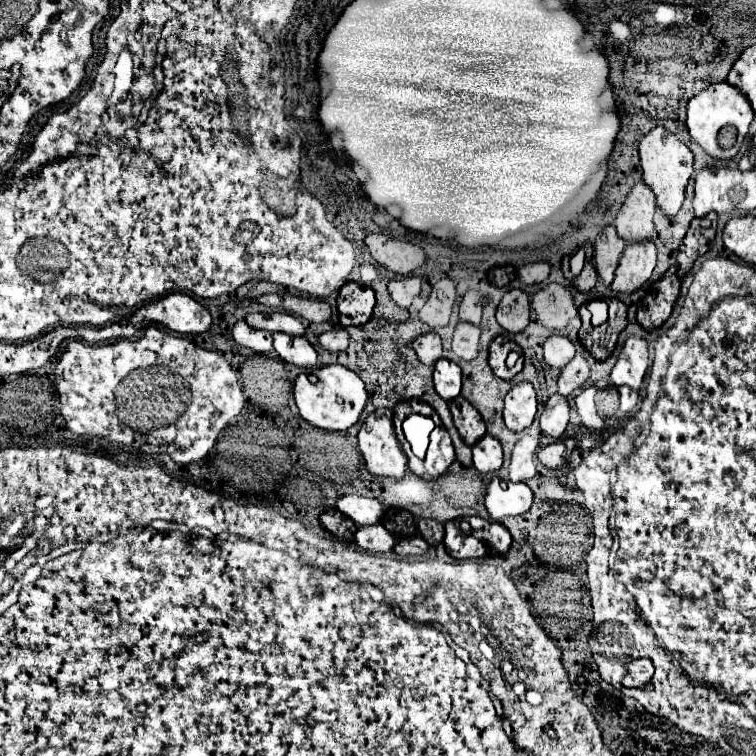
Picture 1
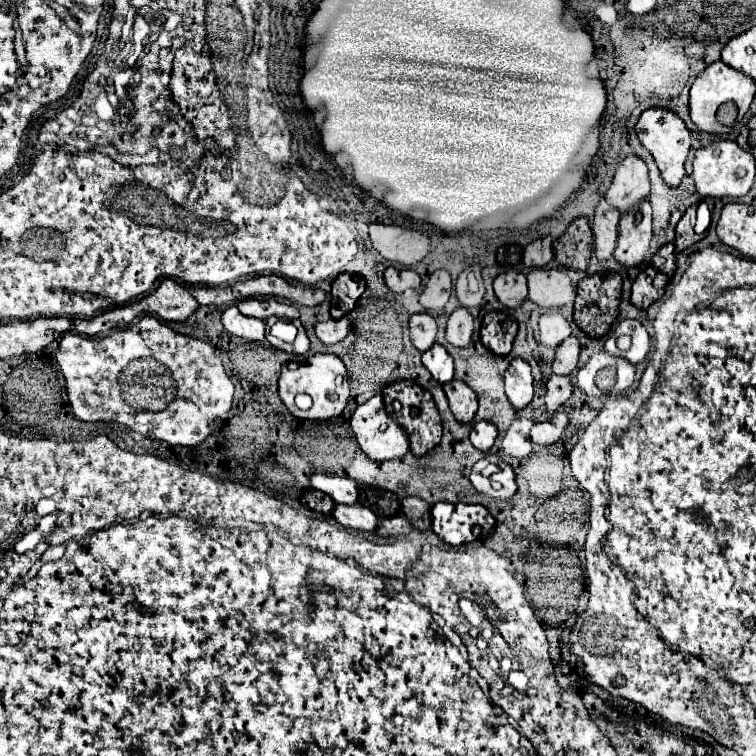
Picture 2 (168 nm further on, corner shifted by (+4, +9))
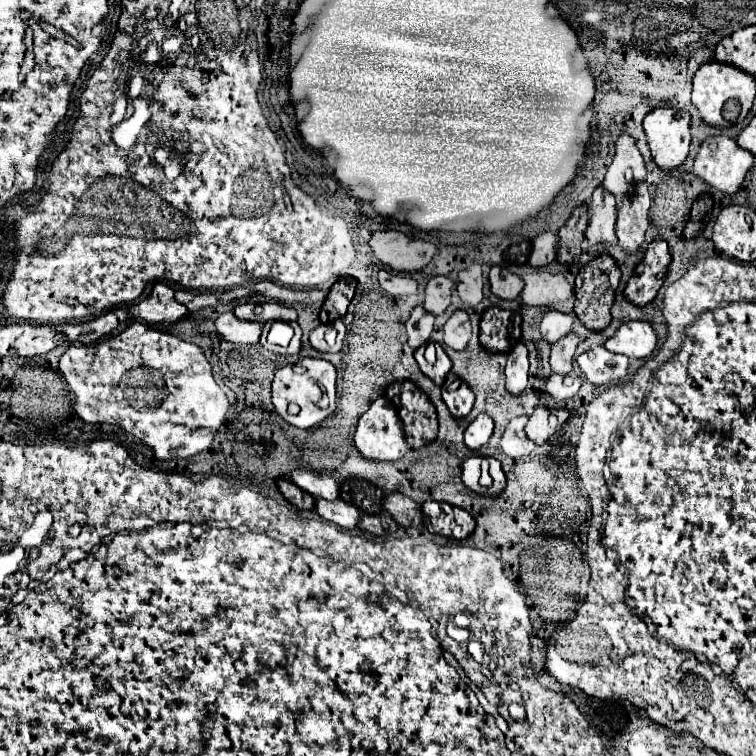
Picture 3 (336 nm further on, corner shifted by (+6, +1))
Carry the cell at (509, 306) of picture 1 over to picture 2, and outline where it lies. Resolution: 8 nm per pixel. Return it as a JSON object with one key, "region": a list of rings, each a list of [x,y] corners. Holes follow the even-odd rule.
{"region":[[[521,272],[499,274],[493,282],[495,296],[507,308],[517,308],[527,298],[527,278]]]}

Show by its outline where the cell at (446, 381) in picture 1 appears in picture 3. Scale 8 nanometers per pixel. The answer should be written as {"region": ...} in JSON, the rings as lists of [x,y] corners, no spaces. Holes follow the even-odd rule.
{"region":[[[441,346],[437,348],[437,362],[435,362],[435,364],[427,364],[427,360],[423,358],[423,348],[415,350],[415,360],[417,360],[421,372],[423,372],[427,378],[431,378],[437,386],[441,386],[441,384],[445,382],[449,370],[451,370],[451,360],[447,358],[447,354],[443,352]]]}

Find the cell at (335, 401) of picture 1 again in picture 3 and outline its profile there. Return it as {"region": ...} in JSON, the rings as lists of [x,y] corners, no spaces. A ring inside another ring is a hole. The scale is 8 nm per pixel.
{"region":[[[285,366],[275,372],[273,378],[273,406],[277,414],[297,428],[311,428],[323,422],[335,412],[335,400],[329,400],[327,408],[321,408],[321,386],[307,372],[299,374],[293,366]],[[299,406],[295,414],[291,408]]]}

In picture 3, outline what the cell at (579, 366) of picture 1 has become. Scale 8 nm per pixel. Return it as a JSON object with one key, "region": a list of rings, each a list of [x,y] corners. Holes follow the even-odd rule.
{"region":[[[571,332],[565,338],[561,338],[559,342],[555,342],[555,346],[551,346],[551,370],[555,374],[569,374],[573,370],[573,356],[575,356],[575,348],[577,348],[577,336]]]}

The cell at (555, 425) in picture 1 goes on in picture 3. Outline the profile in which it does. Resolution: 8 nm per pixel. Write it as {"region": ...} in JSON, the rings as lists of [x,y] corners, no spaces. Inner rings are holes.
{"region":[[[574,372],[565,376],[561,376],[561,374],[551,374],[551,376],[547,378],[547,392],[551,394],[551,398],[553,398],[559,406],[563,406],[569,398],[573,398],[573,396],[578,393],[581,384],[582,379]]]}

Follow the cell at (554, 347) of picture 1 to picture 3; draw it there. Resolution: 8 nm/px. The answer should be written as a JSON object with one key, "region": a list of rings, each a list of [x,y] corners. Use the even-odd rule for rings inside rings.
{"region":[[[551,310],[543,316],[539,330],[543,340],[547,340],[549,344],[555,344],[559,338],[565,338],[569,334],[569,316],[563,312]]]}

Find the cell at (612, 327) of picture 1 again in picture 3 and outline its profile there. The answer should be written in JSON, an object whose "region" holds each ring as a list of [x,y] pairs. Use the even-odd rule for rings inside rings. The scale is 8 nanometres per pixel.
{"region":[[[599,256],[583,266],[575,280],[575,314],[585,328],[601,332],[611,322],[611,306],[621,270],[611,256]]]}

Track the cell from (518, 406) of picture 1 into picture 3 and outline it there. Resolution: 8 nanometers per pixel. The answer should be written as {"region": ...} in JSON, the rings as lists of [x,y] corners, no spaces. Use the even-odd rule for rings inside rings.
{"region":[[[519,342],[513,346],[513,350],[507,354],[507,366],[505,366],[505,378],[507,378],[507,390],[513,396],[521,396],[527,388],[527,348]]]}

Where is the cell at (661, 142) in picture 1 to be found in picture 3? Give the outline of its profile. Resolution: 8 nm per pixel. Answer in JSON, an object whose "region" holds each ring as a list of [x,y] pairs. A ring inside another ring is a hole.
{"region":[[[657,108],[643,120],[643,130],[651,156],[663,172],[677,170],[689,154],[689,112],[673,108]]]}

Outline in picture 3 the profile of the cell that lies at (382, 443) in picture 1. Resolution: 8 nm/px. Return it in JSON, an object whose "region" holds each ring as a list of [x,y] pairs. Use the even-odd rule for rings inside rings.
{"region":[[[377,398],[371,408],[359,416],[355,430],[355,448],[367,460],[399,460],[409,450],[403,424],[391,400]]]}

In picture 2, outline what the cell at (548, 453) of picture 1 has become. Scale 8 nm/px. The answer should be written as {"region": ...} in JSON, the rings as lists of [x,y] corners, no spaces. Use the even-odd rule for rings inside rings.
{"region":[[[557,412],[553,418],[535,424],[530,431],[530,438],[534,444],[550,446],[558,442],[564,435],[569,420],[564,412]]]}

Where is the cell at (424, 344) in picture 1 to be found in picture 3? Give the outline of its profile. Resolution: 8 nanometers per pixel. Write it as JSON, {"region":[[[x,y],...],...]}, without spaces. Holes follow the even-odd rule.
{"region":[[[417,306],[409,320],[405,322],[405,328],[407,328],[407,336],[409,336],[409,346],[413,350],[417,350],[419,346],[427,344],[429,338],[431,338],[431,332],[433,332],[433,322],[435,322],[435,316],[429,314],[425,308]]]}

